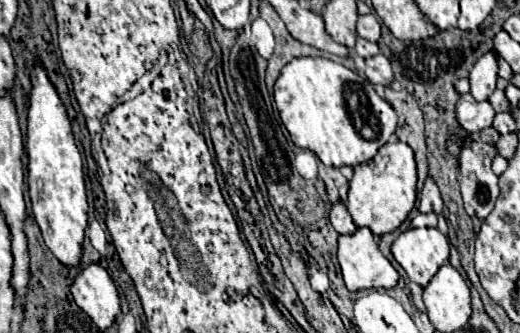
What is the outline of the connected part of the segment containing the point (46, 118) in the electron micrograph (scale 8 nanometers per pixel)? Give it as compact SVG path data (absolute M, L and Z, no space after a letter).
M43 68L33 70L33 92L27 126L27 156L29 156L29 198L33 216L41 228L43 240L53 256L67 268L77 268L83 256L83 236L87 228L87 196L83 180L83 164L75 146L71 124L63 102L45 76Z

